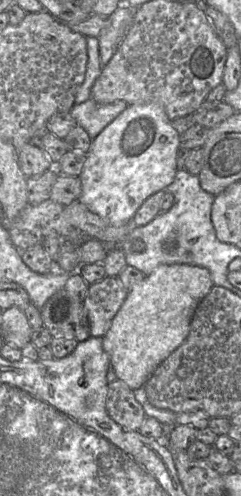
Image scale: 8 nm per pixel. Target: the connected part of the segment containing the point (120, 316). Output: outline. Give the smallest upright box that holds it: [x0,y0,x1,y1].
[102,264,213,390]

